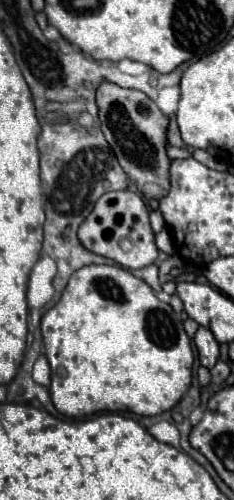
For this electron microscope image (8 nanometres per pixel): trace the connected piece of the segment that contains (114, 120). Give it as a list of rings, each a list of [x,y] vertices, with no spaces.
[[[101,82],[97,88],[97,108],[99,108],[99,122],[101,130],[113,148],[121,168],[125,174],[135,180],[141,194],[151,198],[165,198],[169,192],[169,164],[165,144],[167,144],[167,116],[161,114],[157,104],[139,90],[121,88],[113,82]]]

